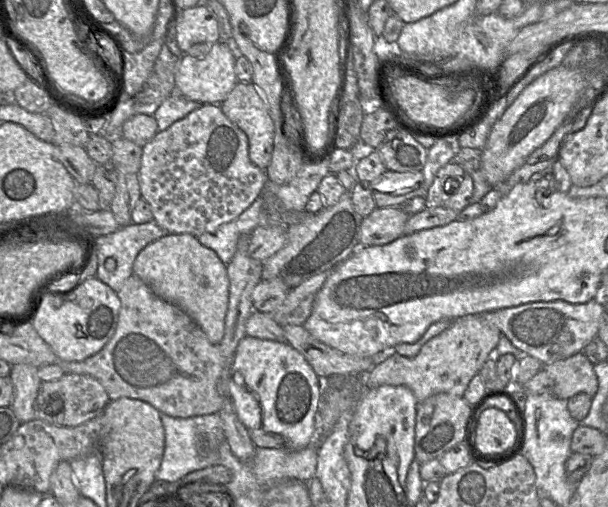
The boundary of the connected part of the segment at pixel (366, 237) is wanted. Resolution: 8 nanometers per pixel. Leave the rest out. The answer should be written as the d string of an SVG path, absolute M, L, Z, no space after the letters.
M376 207L362 219L360 246L380 246L395 241L404 235L409 216L403 207Z

